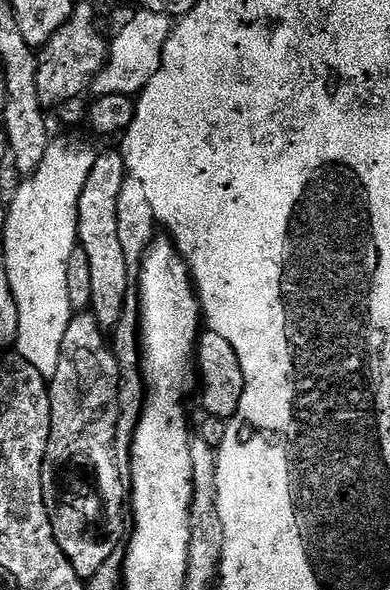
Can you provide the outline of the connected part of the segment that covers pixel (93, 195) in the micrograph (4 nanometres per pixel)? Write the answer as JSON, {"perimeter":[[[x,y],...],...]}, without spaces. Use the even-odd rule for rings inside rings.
{"perimeter":[[[95,170],[88,178],[86,189],[82,195],[82,206],[78,210],[78,242],[80,250],[88,256],[88,263],[92,270],[92,298],[89,311],[98,319],[98,325],[104,330],[112,330],[120,322],[124,302],[128,294],[128,266],[124,262],[124,250],[120,246],[118,215],[116,205],[120,203],[120,190],[128,179],[125,171],[102,172]]]}

